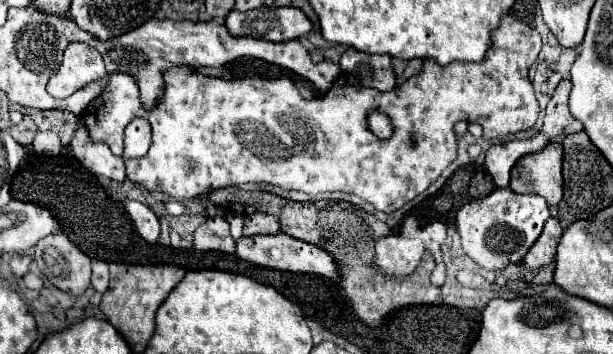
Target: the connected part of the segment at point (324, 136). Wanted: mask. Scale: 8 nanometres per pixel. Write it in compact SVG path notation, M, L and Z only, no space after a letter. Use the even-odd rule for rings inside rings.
M504 17L500 27L492 33L492 41L494 45L490 47L490 51L486 53L486 59L480 61L480 63L450 63L446 67L440 67L436 65L434 61L424 61L422 65L422 71L420 75L416 77L410 77L406 83L394 87L392 91L378 91L378 89L372 89L372 87L362 87L358 83L352 83L348 75L340 75L332 89L320 97L320 99L302 99L298 89L294 87L294 83L288 79L288 77L282 77L282 79L218 79L218 77L204 77L200 73L196 73L194 69L190 67L172 67L166 71L166 85L164 85L164 101L160 101L156 107L152 109L144 109L142 101L140 101L140 91L138 91L138 85L132 77L124 75L124 73L114 73L110 77L110 85L108 89L96 97L88 109L82 113L82 119L84 119L84 125L88 127L90 135L94 141L102 141L106 143L114 155L122 157L122 149L124 149L124 127L136 119L136 117L144 117L150 121L152 125L152 145L150 145L150 151L140 157L140 159L124 159L126 163L126 175L130 181L146 187L148 191L162 191L178 201L186 201L190 197L198 197L202 195L206 189L220 189L220 187L230 187L230 185L242 185L242 183L270 183L270 185L278 185L282 189L288 189L288 191L302 191L302 193L308 193L308 195L316 195L316 193L324 193L324 191L342 191L342 193L352 193L352 195L358 195L360 199L364 199L366 203L374 205L378 211L384 211L384 213L392 213L396 209L400 209L404 203L412 201L416 195L420 195L422 191L426 191L438 177L440 173L456 159L458 155L458 142L455 137L454 123L458 121L466 121L466 123L480 123L484 127L484 137L486 139L498 139L498 137L506 137L510 133L518 133L518 131L526 131L530 129L536 119L538 119L538 101L536 101L536 95L534 95L534 87L528 79L528 69L530 65L536 61L538 53L540 53L540 35L534 27L530 27L528 23L524 21L518 21L514 17ZM372 111L382 111L384 115L390 115L390 121L392 121L392 127L394 127L394 133L390 139L378 139L370 127L368 127L368 113Z

